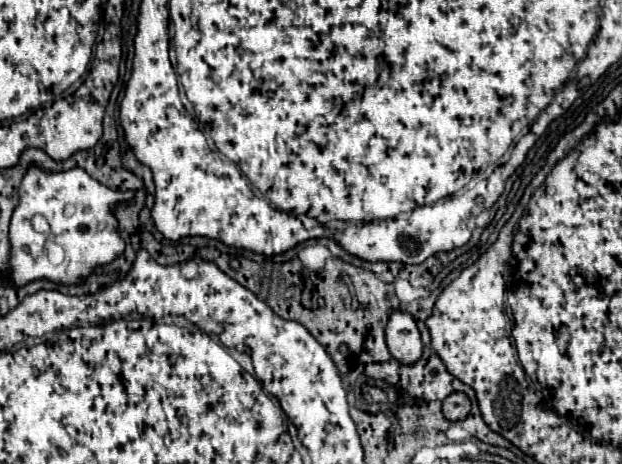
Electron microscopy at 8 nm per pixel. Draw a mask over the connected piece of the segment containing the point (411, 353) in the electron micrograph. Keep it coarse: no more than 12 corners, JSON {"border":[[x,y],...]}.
{"border":[[393,311],[385,327],[391,355],[405,365],[423,353],[411,313]]}

